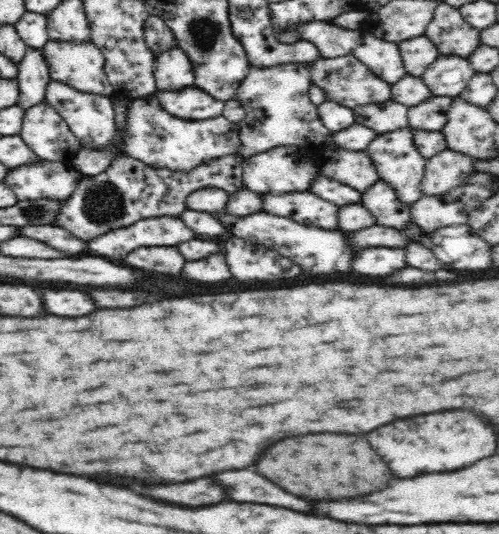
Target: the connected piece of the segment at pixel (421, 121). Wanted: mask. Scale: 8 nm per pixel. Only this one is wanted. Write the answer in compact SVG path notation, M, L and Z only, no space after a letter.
M433 96L425 102L409 108L409 124L415 130L442 131L447 124L449 106L452 99L449 96Z

